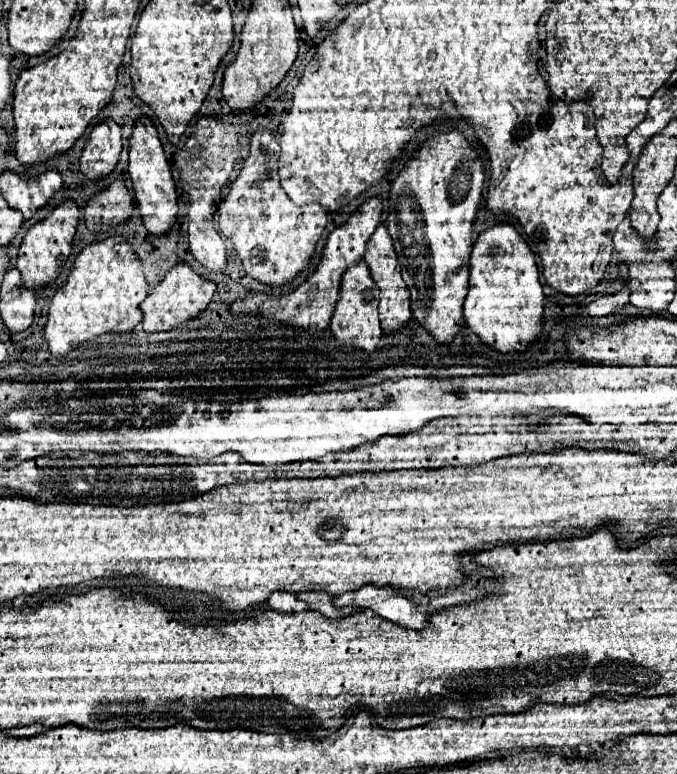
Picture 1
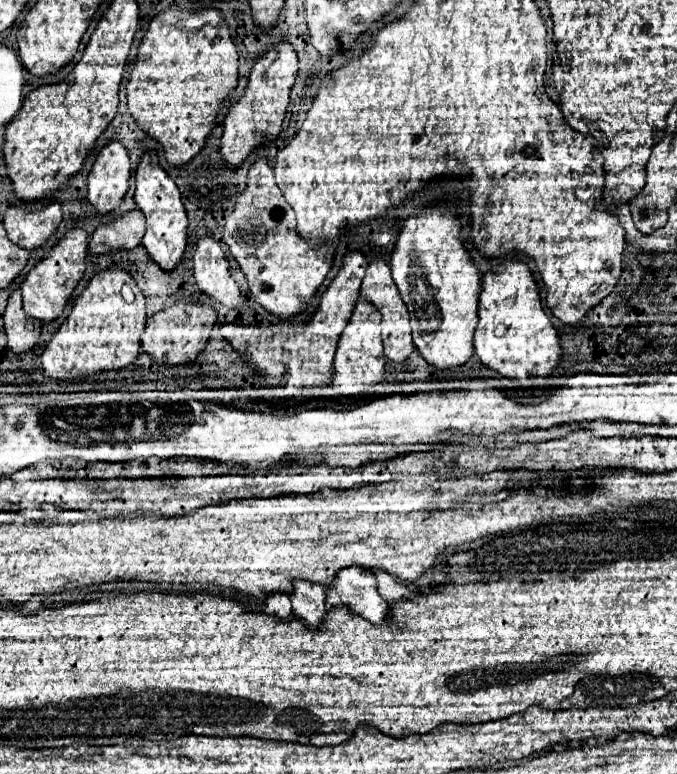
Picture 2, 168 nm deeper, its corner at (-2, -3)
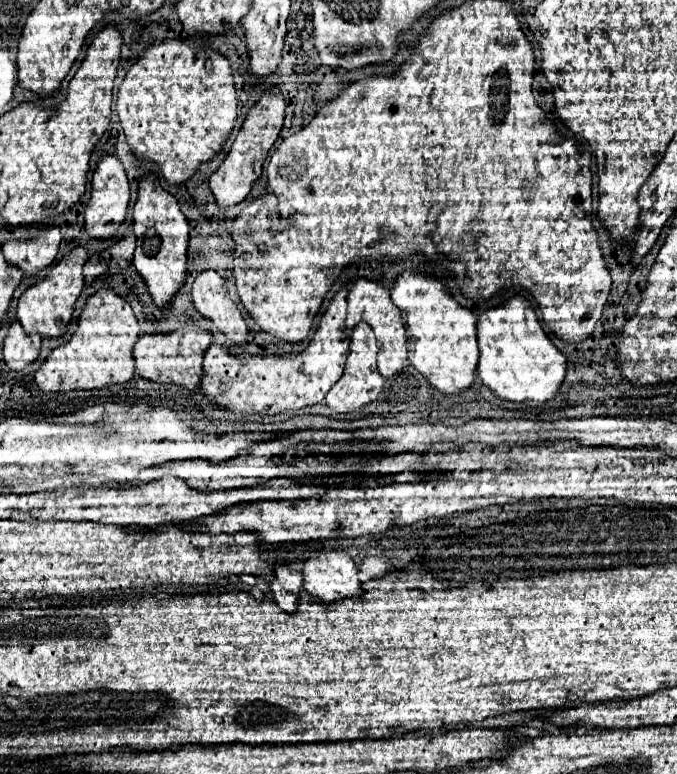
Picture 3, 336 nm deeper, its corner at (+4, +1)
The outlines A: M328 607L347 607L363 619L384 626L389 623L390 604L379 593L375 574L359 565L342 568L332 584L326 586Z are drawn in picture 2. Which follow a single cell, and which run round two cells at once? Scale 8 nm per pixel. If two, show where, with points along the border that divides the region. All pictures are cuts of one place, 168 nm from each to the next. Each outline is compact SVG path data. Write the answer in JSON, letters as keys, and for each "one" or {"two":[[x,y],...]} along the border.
{"A":"one"}

